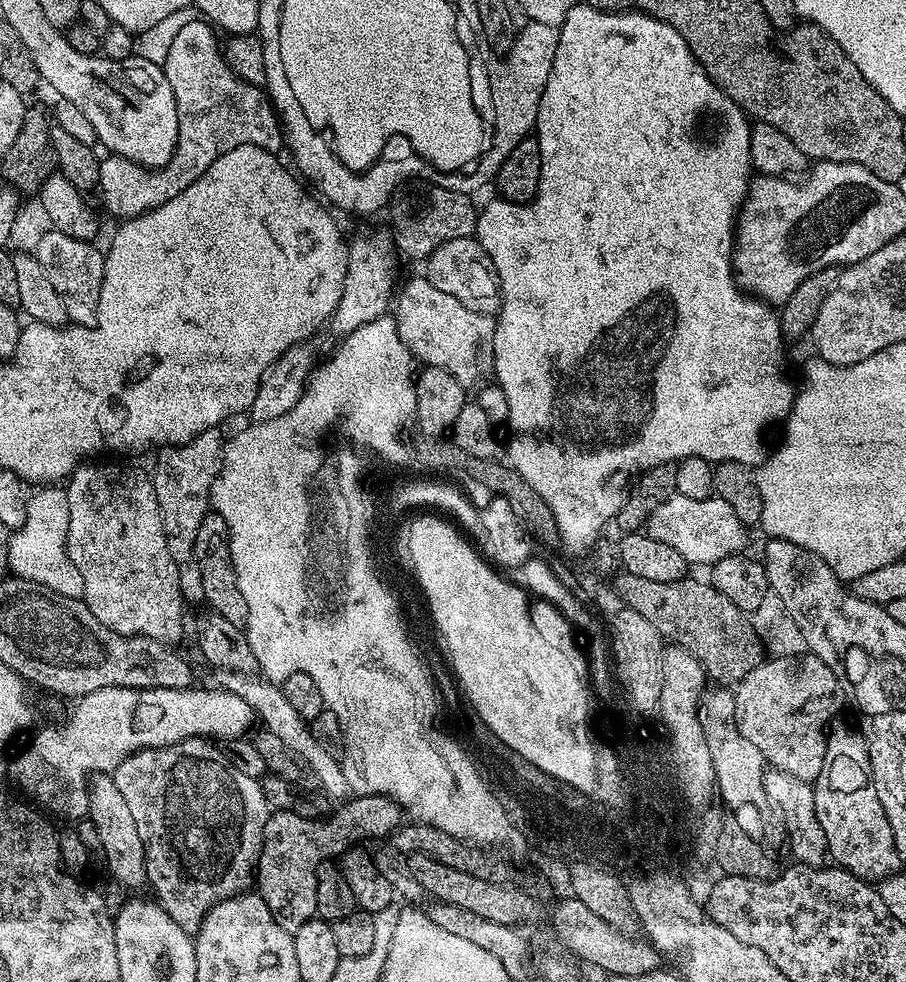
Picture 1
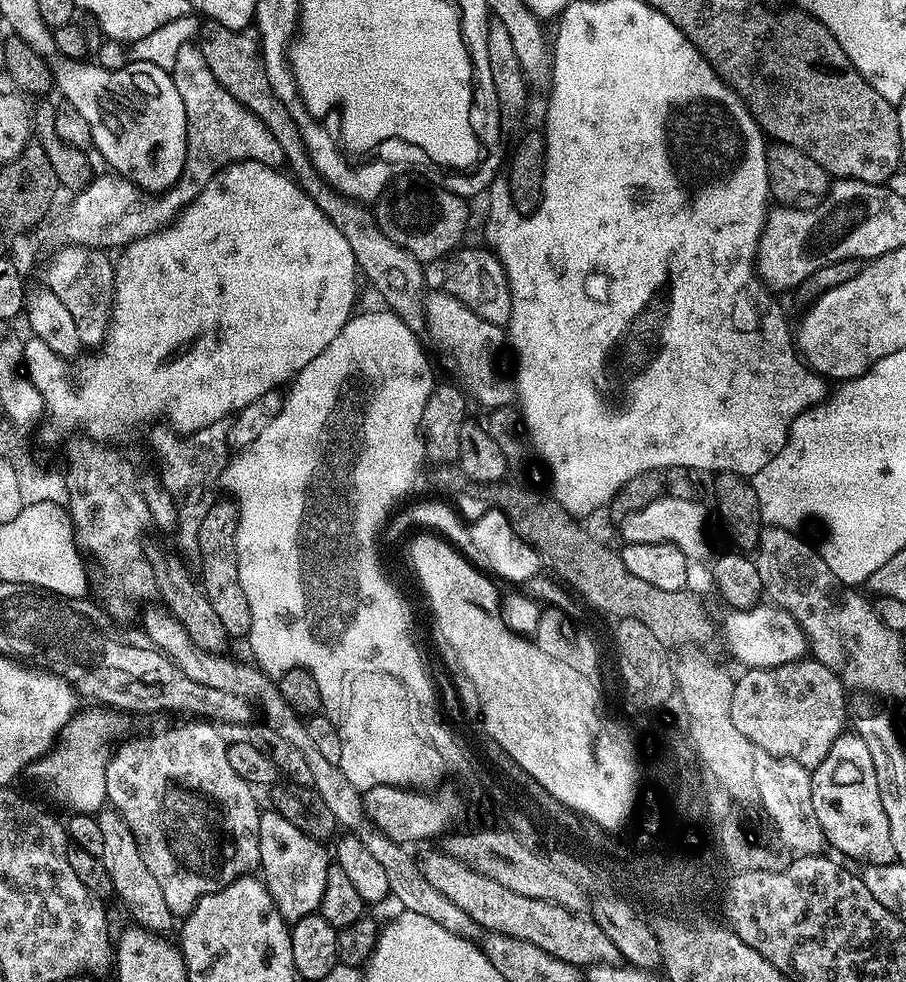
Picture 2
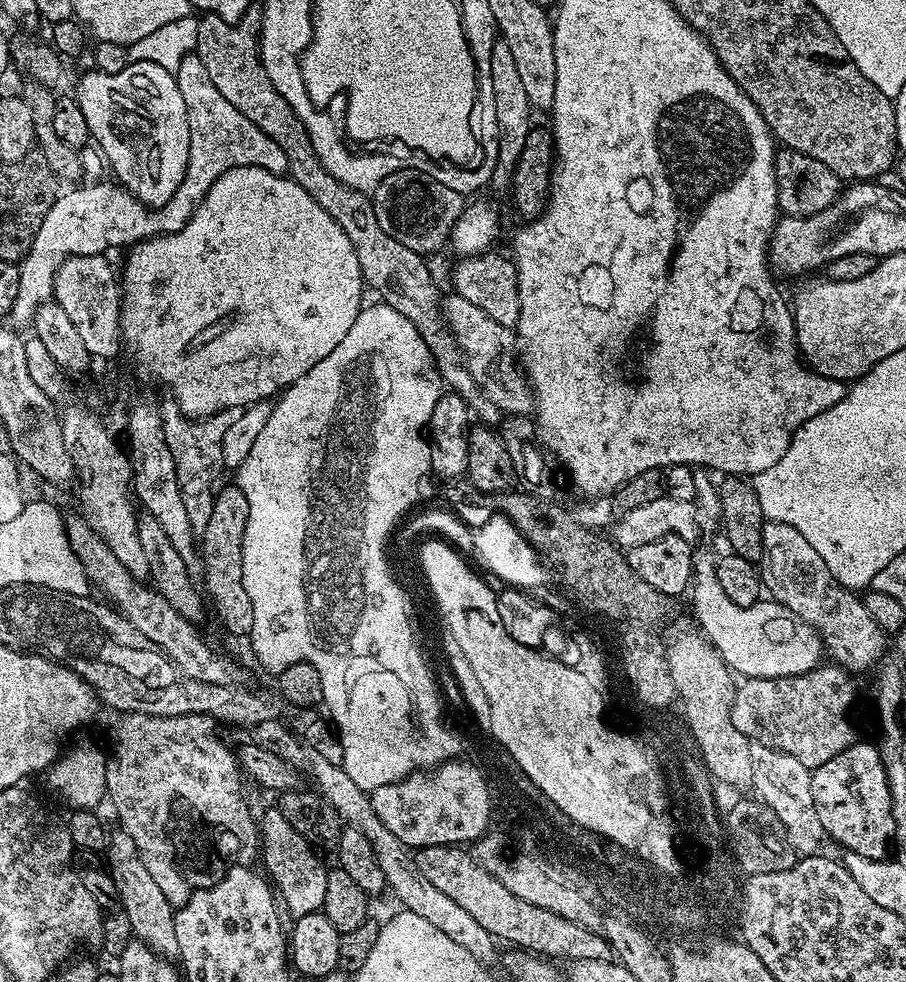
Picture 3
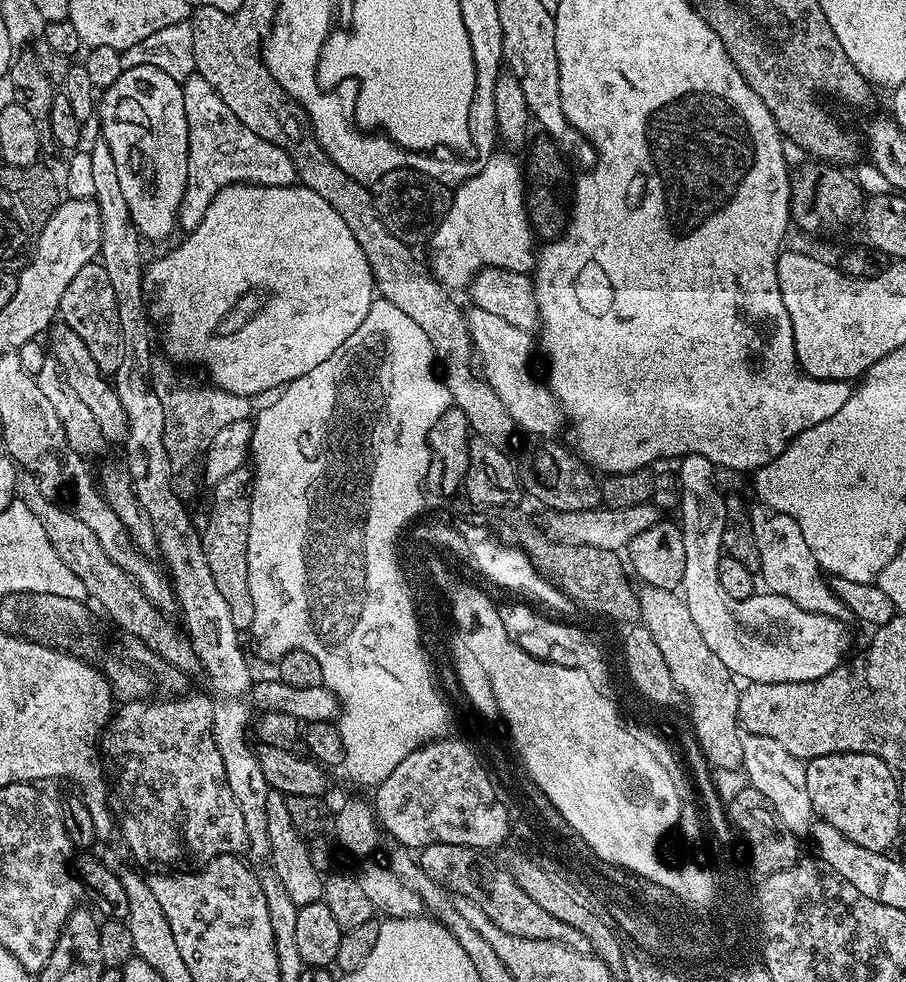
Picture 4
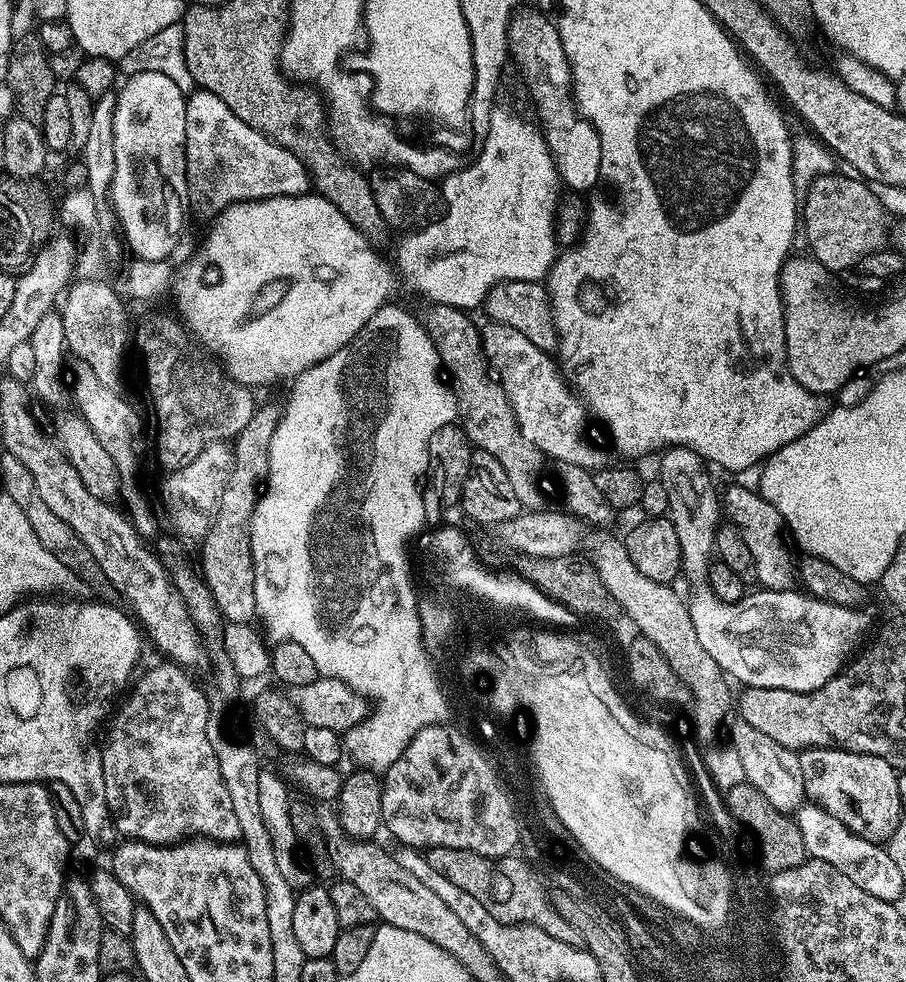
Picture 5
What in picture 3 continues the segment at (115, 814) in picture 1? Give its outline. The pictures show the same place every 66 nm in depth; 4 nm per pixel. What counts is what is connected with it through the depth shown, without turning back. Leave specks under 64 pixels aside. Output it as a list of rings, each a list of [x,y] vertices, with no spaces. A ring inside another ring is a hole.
[[[116,830],[107,837],[106,867],[108,873],[114,878],[114,886],[118,886],[120,905],[130,918],[132,935],[141,940],[146,946],[150,946],[158,955],[165,958],[179,957],[178,934],[174,934],[174,911],[173,901],[154,882],[150,870],[146,870],[146,862],[143,856],[138,854],[138,846],[134,846],[134,838],[122,830]]]

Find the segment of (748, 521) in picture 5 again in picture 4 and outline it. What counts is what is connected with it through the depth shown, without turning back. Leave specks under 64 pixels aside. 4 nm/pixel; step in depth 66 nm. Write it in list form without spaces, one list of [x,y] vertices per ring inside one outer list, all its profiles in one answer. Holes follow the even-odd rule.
[[[756,506],[756,509],[753,507],[750,515],[754,542],[758,546],[760,555],[758,576],[763,587],[769,593],[788,598],[802,610],[847,621],[850,616],[848,607],[834,594],[829,577],[814,558],[814,554],[810,554],[810,546],[806,546],[806,538],[802,538],[802,530],[798,530],[798,522],[794,522],[794,518],[786,514],[776,512],[773,508],[763,506]]]

